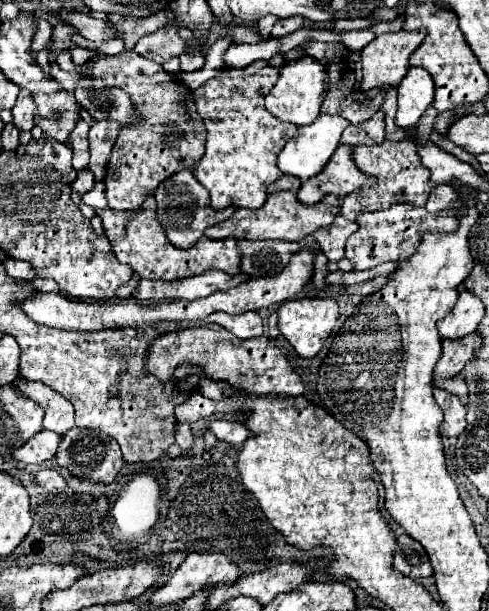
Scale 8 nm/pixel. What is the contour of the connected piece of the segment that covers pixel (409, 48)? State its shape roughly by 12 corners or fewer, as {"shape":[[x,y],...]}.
{"shape":[[425,29],[385,33],[361,51],[361,89],[399,85]]}

